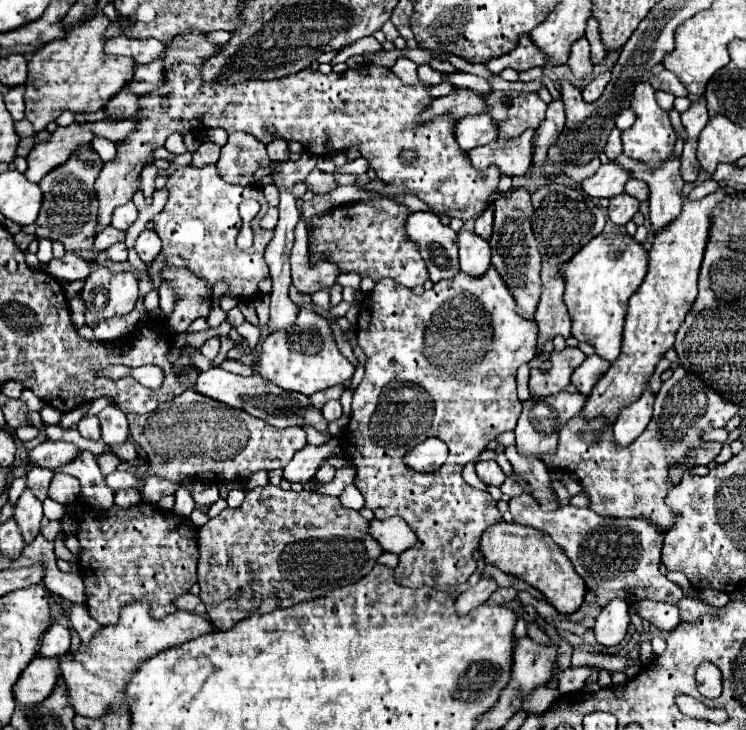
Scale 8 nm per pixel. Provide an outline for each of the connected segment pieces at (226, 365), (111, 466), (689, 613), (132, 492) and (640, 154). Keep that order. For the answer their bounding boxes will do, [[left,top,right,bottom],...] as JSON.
[[219,360,255,376],[98,453,122,475],[676,597,718,621],[114,489,142,507],[622,85,676,165]]

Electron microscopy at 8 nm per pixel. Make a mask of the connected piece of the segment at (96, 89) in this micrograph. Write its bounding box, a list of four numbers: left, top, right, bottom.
[24,13,134,133]

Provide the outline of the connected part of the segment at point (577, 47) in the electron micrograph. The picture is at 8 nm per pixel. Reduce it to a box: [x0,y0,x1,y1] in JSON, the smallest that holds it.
[568,37,594,79]

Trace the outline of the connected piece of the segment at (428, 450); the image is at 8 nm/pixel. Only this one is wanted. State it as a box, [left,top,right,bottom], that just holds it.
[406,438,448,473]

